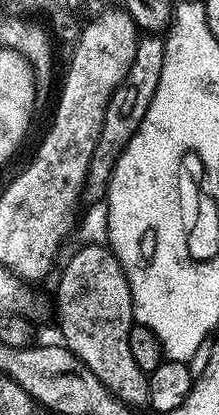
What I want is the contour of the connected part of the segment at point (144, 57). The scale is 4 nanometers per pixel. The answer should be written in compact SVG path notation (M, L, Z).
M146 34L139 39L136 46L136 58L132 58L132 66L128 66L128 74L116 86L104 110L104 126L100 130L100 138L96 142L96 150L92 154L90 169L86 175L88 196L101 201L110 184L110 175L128 142L140 130L140 122L144 122L144 114L148 114L148 106L156 94L156 86L160 86L160 70L164 70L165 39L158 34Z

